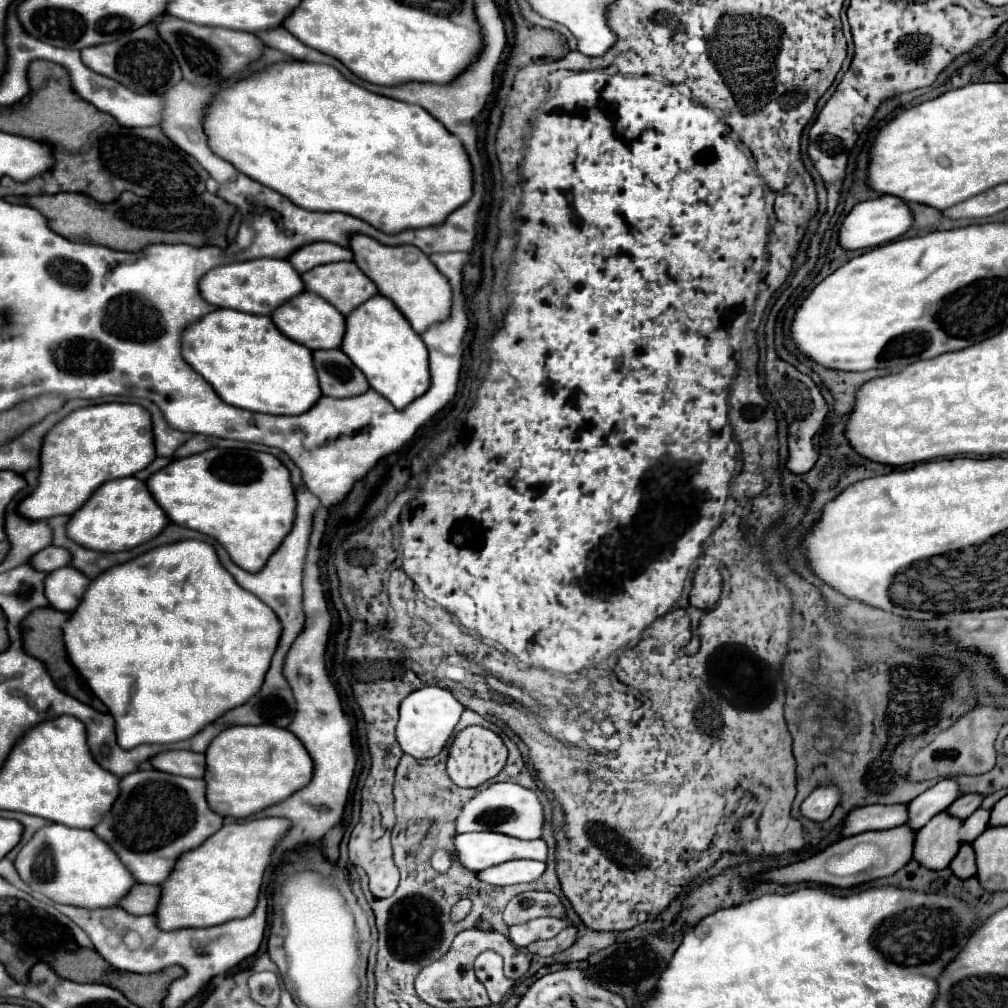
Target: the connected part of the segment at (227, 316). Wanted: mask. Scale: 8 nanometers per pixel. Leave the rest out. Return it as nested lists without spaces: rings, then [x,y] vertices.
[[[216,308],[182,332],[182,358],[204,376],[216,394],[230,406],[262,414],[302,414],[310,410],[322,396],[316,382],[316,370],[312,366],[312,352],[284,336],[268,316],[244,314],[238,310]]]

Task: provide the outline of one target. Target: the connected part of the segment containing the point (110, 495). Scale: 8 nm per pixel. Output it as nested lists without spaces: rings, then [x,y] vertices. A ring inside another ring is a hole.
[[[128,476],[104,482],[104,486],[100,486],[100,490],[96,490],[96,494],[92,494],[92,498],[88,498],[88,502],[70,516],[66,524],[66,536],[90,550],[120,552],[152,540],[164,530],[166,524],[168,518],[150,496],[146,484],[134,476]]]

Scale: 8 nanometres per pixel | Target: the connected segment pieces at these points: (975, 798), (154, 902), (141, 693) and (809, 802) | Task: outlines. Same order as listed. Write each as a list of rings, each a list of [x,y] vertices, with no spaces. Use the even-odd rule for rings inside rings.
[[[964,794],[964,796],[958,796],[956,802],[952,802],[952,808],[946,808],[946,812],[960,820],[966,820],[980,806],[980,802],[982,802],[980,794]]]
[[[136,884],[124,896],[124,902],[120,906],[130,914],[154,914],[156,906],[158,906],[158,898],[160,898],[160,888],[158,886]]]
[[[180,540],[180,542],[164,544],[164,546],[158,546],[158,548],[152,548],[144,554],[140,554],[138,558],[134,558],[130,562],[124,562],[124,564],[104,570],[100,576],[96,576],[88,584],[88,592],[84,592],[80,606],[72,612],[72,616],[64,624],[64,646],[66,646],[68,658],[74,664],[74,668],[82,674],[82,678],[86,680],[90,690],[108,706],[108,710],[116,722],[118,744],[124,750],[136,748],[140,744],[170,744],[170,742],[188,740],[196,732],[200,732],[206,724],[210,724],[218,716],[222,716],[224,712],[228,712],[236,706],[242,706],[248,698],[252,698],[260,690],[260,686],[264,682],[264,674],[270,666],[272,654],[276,650],[278,638],[280,638],[280,622],[278,622],[276,614],[272,612],[272,608],[266,606],[264,602],[260,602],[254,594],[240,588],[236,584],[236,580],[228,572],[224,572],[224,568],[220,566],[214,548],[202,540]]]
[[[820,786],[802,802],[800,812],[812,822],[824,822],[832,816],[834,808],[838,806],[838,800],[840,790],[836,786]]]

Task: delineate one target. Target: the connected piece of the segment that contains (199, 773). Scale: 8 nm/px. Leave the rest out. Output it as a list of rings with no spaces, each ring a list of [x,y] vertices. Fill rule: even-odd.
[[[168,750],[160,752],[150,758],[152,766],[156,770],[164,770],[168,774],[180,774],[188,778],[202,778],[206,764],[204,754],[190,752],[190,750]]]

